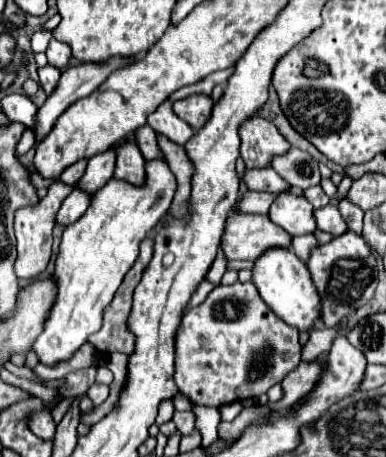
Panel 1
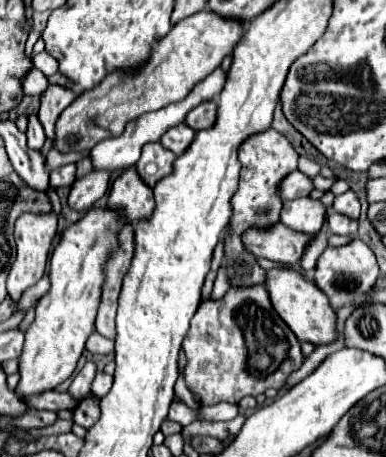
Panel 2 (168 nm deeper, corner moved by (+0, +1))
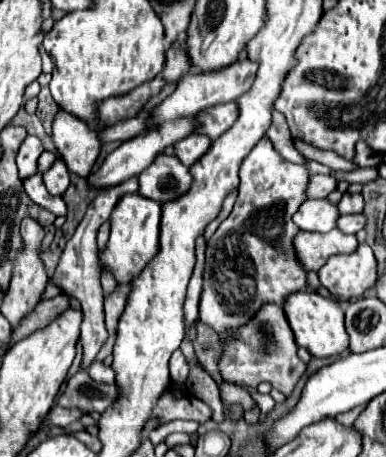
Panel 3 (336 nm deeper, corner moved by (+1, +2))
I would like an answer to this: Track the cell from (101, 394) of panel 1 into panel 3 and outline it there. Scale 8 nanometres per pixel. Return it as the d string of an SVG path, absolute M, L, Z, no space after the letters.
M94 362L90 368L88 368L88 374L92 376L92 380L96 382L104 382L104 384L112 384L116 380L114 372L112 372L112 366L104 366L104 362Z

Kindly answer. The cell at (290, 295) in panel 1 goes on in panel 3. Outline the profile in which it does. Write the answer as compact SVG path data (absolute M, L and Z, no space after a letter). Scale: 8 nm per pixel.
M294 292L286 300L284 312L296 336L296 344L306 348L314 358L340 356L342 352L348 350L348 334L344 330L344 310L334 300L310 292Z

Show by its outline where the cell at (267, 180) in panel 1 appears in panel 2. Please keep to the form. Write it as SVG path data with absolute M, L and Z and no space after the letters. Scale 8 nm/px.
M295 171L295 173L289 173L279 183L279 197L281 199L297 199L297 197L309 195L311 189L313 189L311 179L307 175L303 175L301 171Z

